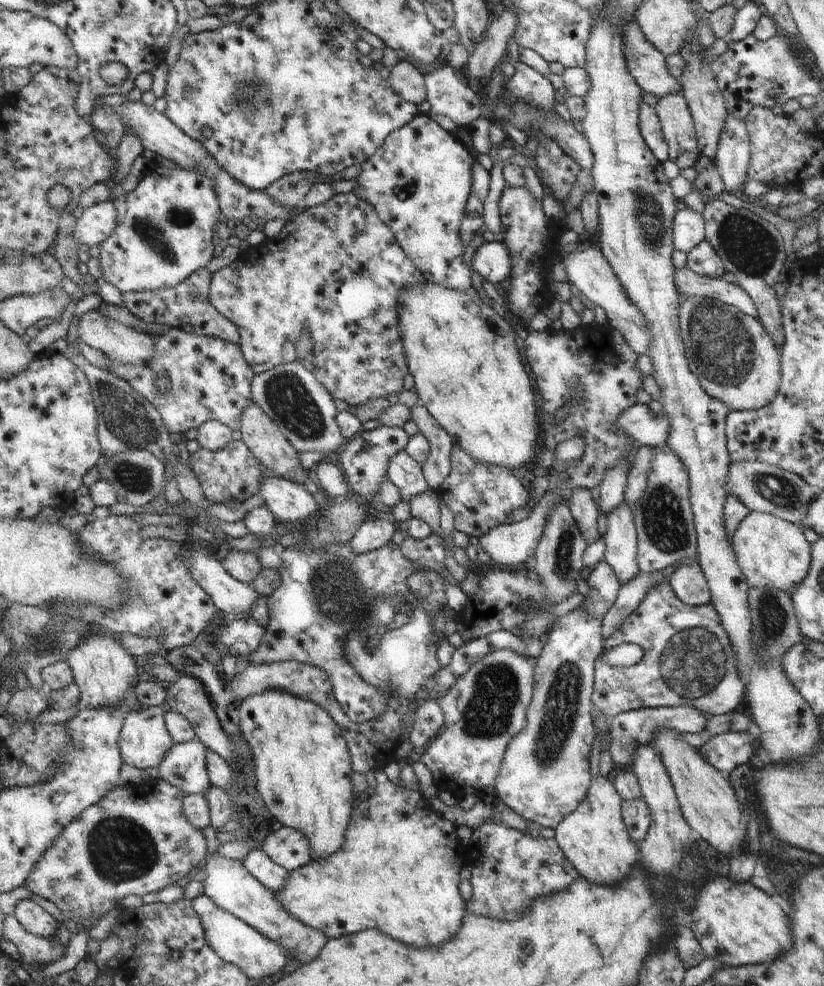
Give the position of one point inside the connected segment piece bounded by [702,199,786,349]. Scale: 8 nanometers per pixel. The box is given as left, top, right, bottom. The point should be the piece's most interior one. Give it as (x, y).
(749, 247)

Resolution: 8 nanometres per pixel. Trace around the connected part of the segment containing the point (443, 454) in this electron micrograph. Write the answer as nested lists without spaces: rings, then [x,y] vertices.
[[[419,401],[411,406],[412,421],[420,433],[427,438],[431,451],[427,462],[422,465],[430,489],[438,490],[447,480],[451,470],[451,452],[454,441],[445,428],[435,420],[431,412]]]

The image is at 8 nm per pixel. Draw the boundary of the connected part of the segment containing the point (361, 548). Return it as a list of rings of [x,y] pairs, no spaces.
[[[387,520],[366,521],[360,525],[359,531],[351,541],[351,546],[359,554],[378,550],[391,543],[397,530],[397,524]]]

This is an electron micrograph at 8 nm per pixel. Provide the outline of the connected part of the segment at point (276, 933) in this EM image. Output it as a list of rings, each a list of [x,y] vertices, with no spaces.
[[[216,851],[206,858],[207,862],[205,862],[201,877],[205,886],[205,895],[209,896],[215,904],[233,913],[240,920],[246,921],[247,924],[251,924],[253,928],[257,928],[271,940],[279,940],[283,948],[291,952],[293,966],[309,964],[319,957],[330,939],[323,932],[291,916],[274,893],[251,875],[244,862],[232,860],[227,856],[219,856]]]

